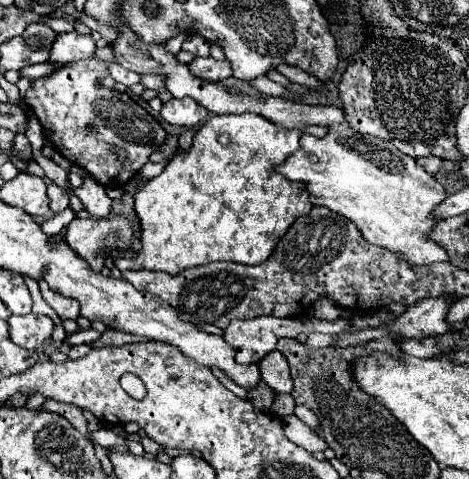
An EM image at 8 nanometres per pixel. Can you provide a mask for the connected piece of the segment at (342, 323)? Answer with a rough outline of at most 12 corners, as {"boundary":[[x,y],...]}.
{"boundary":[[259,316],[233,320],[223,338],[237,364],[259,364],[281,338],[343,334],[351,316],[335,322]]}

